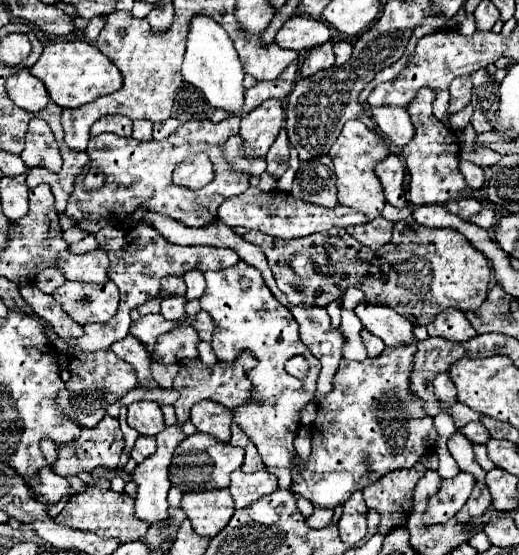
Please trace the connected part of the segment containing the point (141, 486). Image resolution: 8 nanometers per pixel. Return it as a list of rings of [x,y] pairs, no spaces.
[[[168,426],[166,430],[162,430],[158,436],[156,436],[156,442],[158,442],[158,452],[152,456],[152,458],[146,458],[142,464],[136,466],[136,470],[132,474],[126,474],[124,470],[104,470],[104,466],[100,466],[100,470],[92,472],[92,476],[96,478],[106,478],[106,480],[112,480],[114,476],[122,476],[124,482],[134,482],[136,484],[136,518],[142,520],[142,522],[148,522],[148,526],[164,526],[166,520],[170,520],[168,516],[168,502],[166,502],[166,494],[168,494],[168,488],[172,486],[170,478],[168,478],[168,466],[170,466],[170,460],[172,460],[172,454],[176,450],[176,446],[180,444],[180,440],[184,438],[180,426]]]

